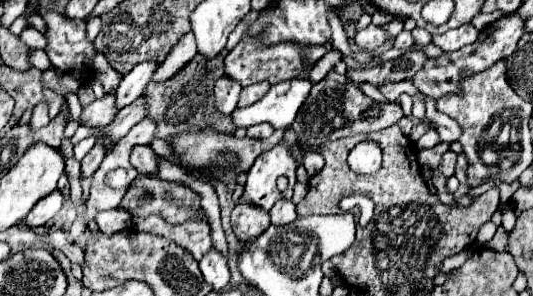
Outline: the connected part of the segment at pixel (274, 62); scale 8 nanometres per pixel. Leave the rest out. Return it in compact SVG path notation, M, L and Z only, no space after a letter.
M242 39L224 59L224 75L238 81L242 87L268 81L270 85L296 77L302 71L302 55L296 43L280 43L274 47L262 47L258 39Z

